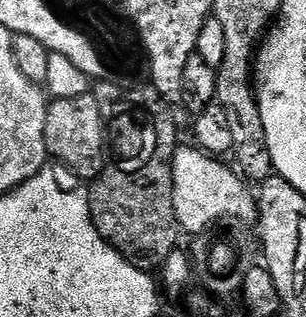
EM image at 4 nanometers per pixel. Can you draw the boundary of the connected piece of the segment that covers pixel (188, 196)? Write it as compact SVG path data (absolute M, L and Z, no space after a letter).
M180 144L175 150L171 160L171 171L173 173L173 211L179 220L179 228L184 234L203 233L210 225L215 225L218 221L251 221L257 217L257 201L247 188L248 182L230 164L216 159L203 152L194 144Z

